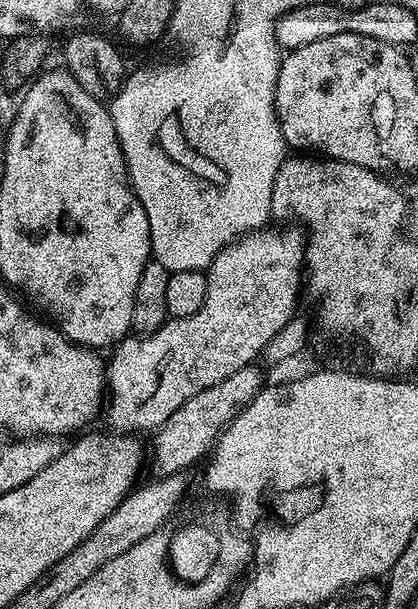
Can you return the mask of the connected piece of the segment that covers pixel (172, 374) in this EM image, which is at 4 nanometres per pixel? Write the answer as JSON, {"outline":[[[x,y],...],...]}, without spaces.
{"outline":[[[262,228],[260,230],[251,230],[247,234],[236,238],[229,246],[223,247],[215,260],[210,264],[207,271],[209,279],[207,280],[207,300],[203,304],[203,308],[199,308],[199,312],[195,312],[195,316],[187,316],[186,318],[169,318],[161,325],[160,330],[153,334],[144,336],[126,336],[112,347],[111,353],[107,358],[107,414],[109,410],[109,426],[110,431],[118,434],[136,435],[137,430],[149,430],[156,432],[167,421],[168,417],[180,405],[186,404],[191,396],[195,396],[197,392],[203,389],[211,388],[213,384],[217,384],[221,380],[226,380],[227,376],[231,376],[233,372],[237,372],[239,368],[254,365],[262,357],[265,345],[271,340],[271,336],[275,336],[275,332],[279,332],[279,328],[283,328],[283,324],[287,324],[298,313],[297,297],[300,296],[301,290],[303,294],[303,267],[305,264],[305,244],[306,235],[300,229],[297,230],[269,230],[270,228]]]}

